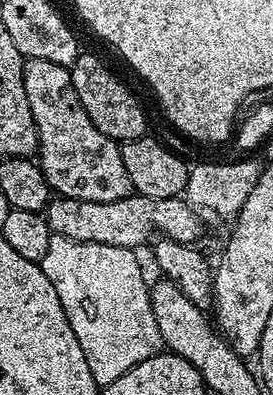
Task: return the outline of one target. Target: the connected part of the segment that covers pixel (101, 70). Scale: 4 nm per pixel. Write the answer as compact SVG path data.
M79 53L78 59L69 66L72 76L72 88L76 88L76 96L80 96L80 104L84 104L84 112L114 142L119 144L131 142L147 133L142 126L142 114L137 93L130 90L97 58L94 54Z

